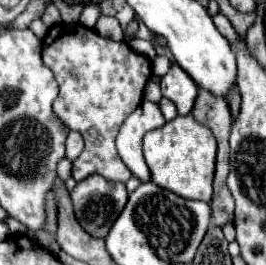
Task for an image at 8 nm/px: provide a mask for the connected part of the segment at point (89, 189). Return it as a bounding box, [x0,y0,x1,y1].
[70,175,128,239]

